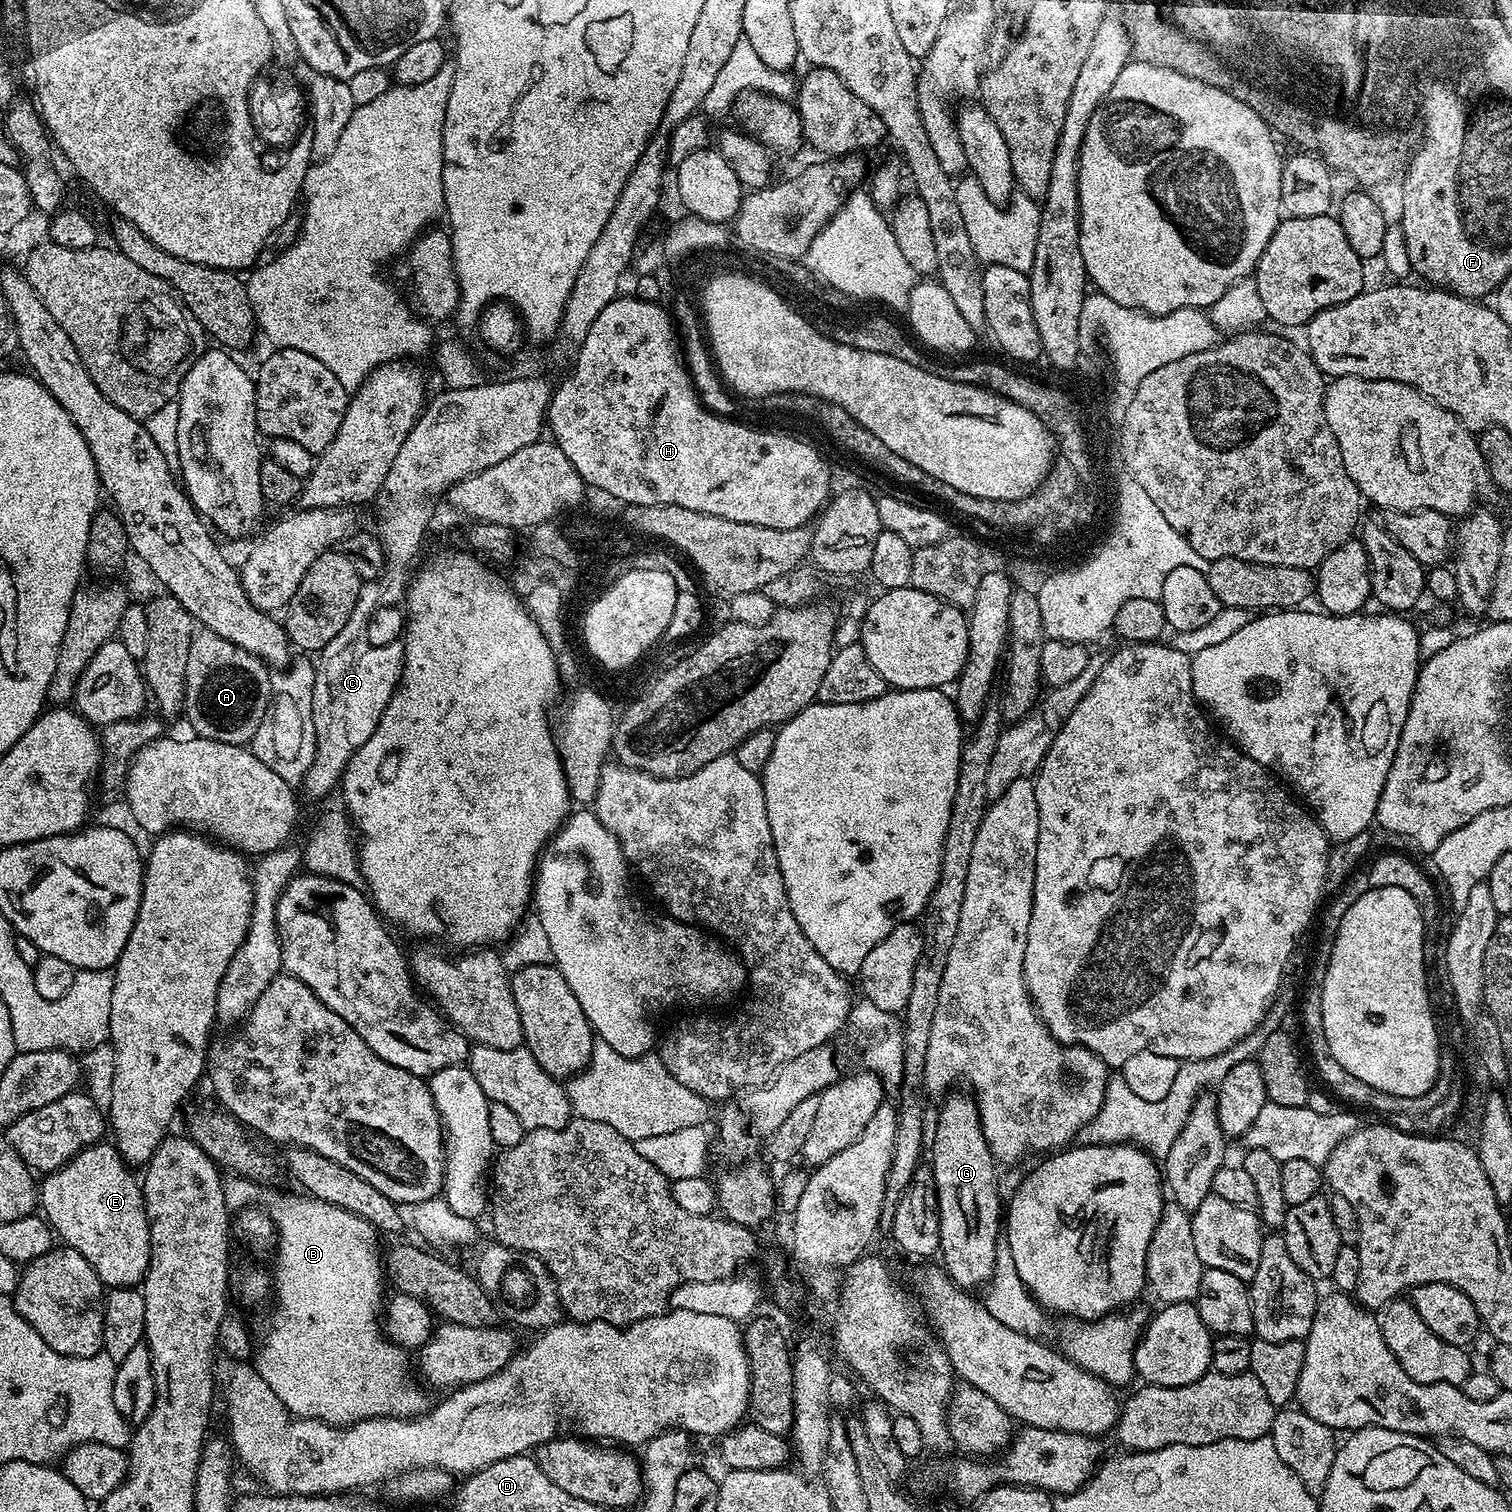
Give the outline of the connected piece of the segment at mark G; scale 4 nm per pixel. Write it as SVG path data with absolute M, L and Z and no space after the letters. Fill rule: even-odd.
M948 1094L943 1097L944 1105L940 1108L940 1113L936 1116L936 1133L931 1133L930 1136L930 1156L932 1152L932 1161L930 1161L930 1167L934 1174L934 1180L936 1182L936 1197L938 1198L938 1210L940 1211L940 1250L938 1253L939 1259L942 1261L942 1267L948 1276L954 1281L959 1288L965 1290L973 1290L979 1286L987 1285L988 1281L992 1278L992 1271L994 1270L994 1262L996 1261L996 1249L998 1247L998 1241L1002 1236L1002 1200L1000 1204L1000 1180L996 1177L996 1168L998 1169L998 1161L995 1156L992 1155L990 1146L986 1142L986 1134L984 1133L984 1127L980 1121L980 1111L976 1105L975 1099L971 1095L965 1094L965 1096L952 1096Z

